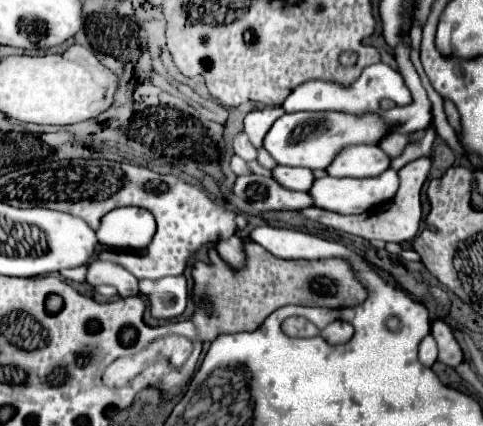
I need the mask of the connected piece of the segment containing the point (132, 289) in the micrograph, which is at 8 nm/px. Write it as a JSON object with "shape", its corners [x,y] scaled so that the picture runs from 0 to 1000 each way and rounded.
{"shape":[[[193,608],[184,617],[184,641],[180,641],[180,664],[201,674],[201,669],[213,669],[213,664],[226,664],[242,678],[242,688],[251,697],[267,697],[267,692],[280,692],[288,688],[284,683],[284,655],[251,622],[234,617],[234,613],[209,613],[209,608]]]}

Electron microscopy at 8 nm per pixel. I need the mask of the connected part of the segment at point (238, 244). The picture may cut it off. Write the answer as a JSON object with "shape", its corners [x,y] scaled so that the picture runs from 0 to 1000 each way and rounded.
{"shape":[[[482,552],[474,561],[462,561],[445,575],[445,589],[453,594],[453,603],[478,622],[478,631],[503,631],[507,622],[507,585],[503,585],[503,561]]]}

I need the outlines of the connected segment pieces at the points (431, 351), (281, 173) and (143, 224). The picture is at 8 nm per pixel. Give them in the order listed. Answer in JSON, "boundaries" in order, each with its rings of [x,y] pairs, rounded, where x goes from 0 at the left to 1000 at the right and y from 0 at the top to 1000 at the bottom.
{"boundaries":[[[[896,786],[876,791],[876,800],[867,805],[867,847],[884,862],[892,862],[905,847],[905,805]]],[[[569,392],[565,415],[578,434],[602,444],[602,448],[640,448],[648,439],[652,411],[644,397],[631,392]]],[[[246,486],[222,500],[201,538],[209,575],[242,589],[300,585],[321,552],[321,514],[304,491]]]]}

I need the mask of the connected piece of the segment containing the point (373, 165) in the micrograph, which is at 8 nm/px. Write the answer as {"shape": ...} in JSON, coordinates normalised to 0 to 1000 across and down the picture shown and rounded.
{"shape":[[[731,340],[710,350],[677,392],[685,415],[781,415],[801,401],[810,369],[781,340]]]}

